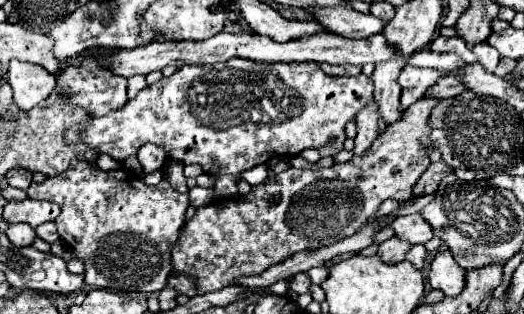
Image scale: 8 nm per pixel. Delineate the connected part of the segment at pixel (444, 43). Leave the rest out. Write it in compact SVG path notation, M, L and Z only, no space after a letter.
M438 35L438 37L430 43L430 49L436 51L436 53L454 51L454 53L458 53L462 59L466 59L466 61L476 61L474 53L472 53L472 51L466 47L466 43L462 43L462 39L458 39L458 37L442 37L442 35Z

